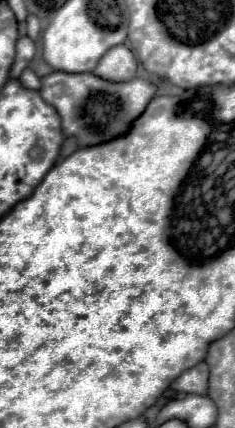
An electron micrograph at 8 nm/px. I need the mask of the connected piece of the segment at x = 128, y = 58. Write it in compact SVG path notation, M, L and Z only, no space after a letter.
M117 45L105 53L105 57L97 63L97 69L93 73L101 79L107 79L111 83L119 81L131 81L135 77L135 57L125 45Z

